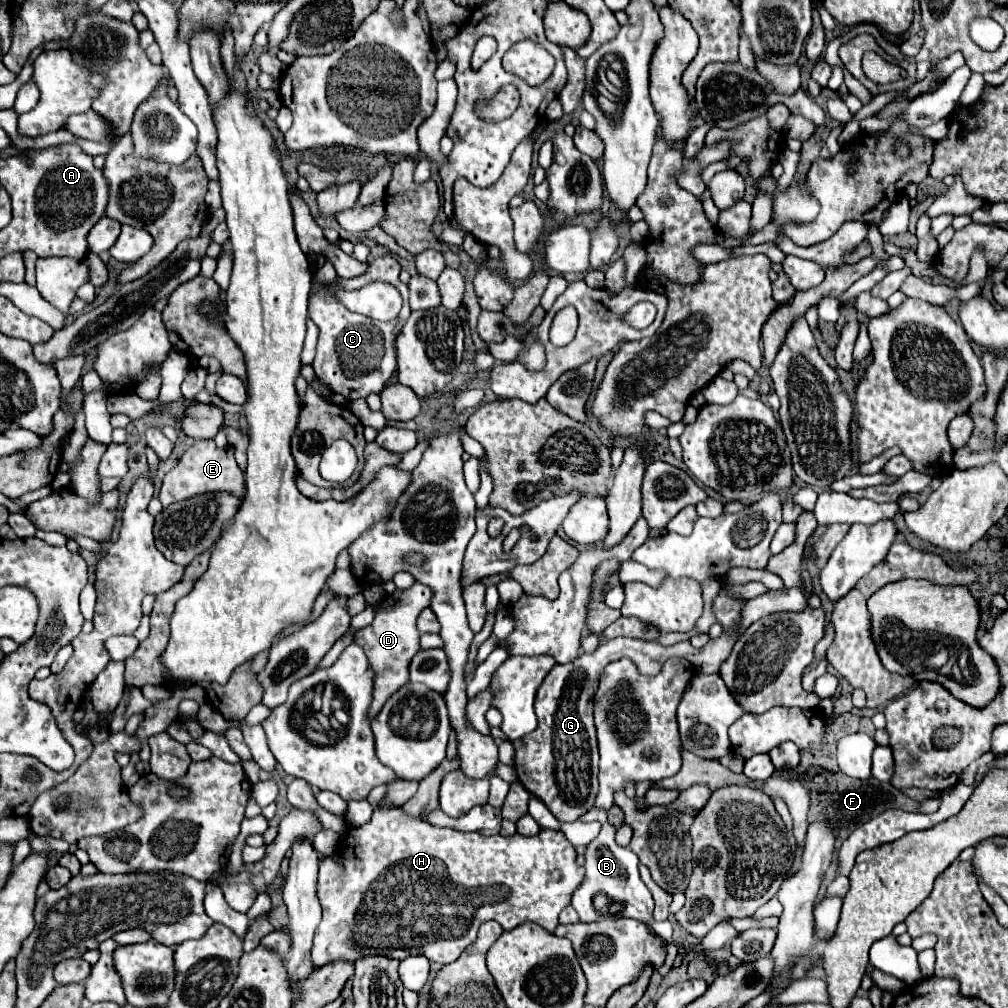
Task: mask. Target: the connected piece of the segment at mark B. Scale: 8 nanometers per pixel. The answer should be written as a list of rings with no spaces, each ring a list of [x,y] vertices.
[[[602,820],[602,830],[598,834],[598,838],[594,842],[588,844],[588,852],[586,852],[586,878],[580,884],[580,888],[574,892],[572,896],[572,906],[578,912],[582,922],[594,922],[594,920],[602,920],[608,914],[602,914],[594,908],[594,896],[602,894],[606,898],[610,898],[612,902],[624,902],[624,918],[634,918],[640,922],[650,922],[652,924],[652,908],[654,908],[654,900],[650,890],[642,884],[640,874],[638,874],[638,856],[630,850],[630,848],[622,848],[614,842],[614,834],[616,834],[616,826],[612,826],[608,820]]]

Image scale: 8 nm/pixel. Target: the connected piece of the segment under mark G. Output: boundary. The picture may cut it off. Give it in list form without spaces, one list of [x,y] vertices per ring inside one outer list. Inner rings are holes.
[[[806,568],[802,570],[802,576],[804,576],[802,588],[768,591],[762,596],[746,600],[740,612],[740,622],[738,622],[740,628],[736,626],[736,632],[724,630],[718,638],[710,638],[704,648],[696,649],[690,646],[688,640],[676,643],[674,646],[662,646],[658,642],[646,642],[636,638],[612,638],[612,640],[600,640],[594,652],[590,654],[582,652],[576,660],[572,660],[572,664],[556,664],[536,692],[534,710],[538,716],[538,728],[512,742],[516,750],[514,756],[516,776],[522,782],[522,786],[530,794],[542,798],[542,802],[560,822],[578,820],[592,808],[598,792],[598,744],[592,718],[592,704],[598,688],[598,678],[604,666],[610,664],[612,660],[628,656],[638,666],[640,674],[656,676],[668,658],[684,658],[700,672],[716,674],[720,670],[720,664],[730,656],[736,640],[744,634],[744,630],[750,624],[774,612],[788,612],[788,610],[798,612],[808,606],[806,598],[812,592],[812,584]]]

